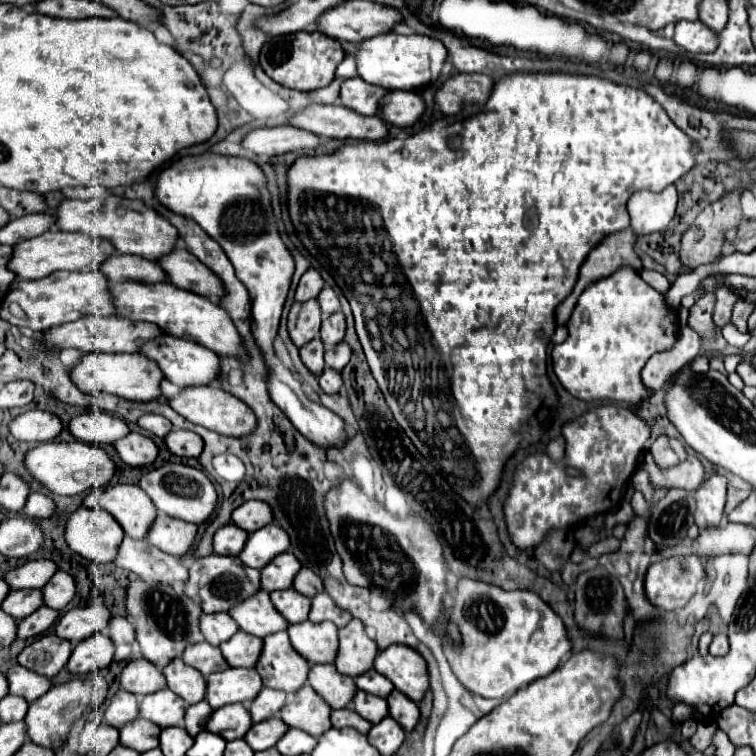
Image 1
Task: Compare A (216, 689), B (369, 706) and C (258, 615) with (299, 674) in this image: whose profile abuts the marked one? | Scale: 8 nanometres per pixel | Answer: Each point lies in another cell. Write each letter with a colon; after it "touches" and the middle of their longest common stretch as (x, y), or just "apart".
A: touches (260, 676)
B: apart
C: touches (274, 633)

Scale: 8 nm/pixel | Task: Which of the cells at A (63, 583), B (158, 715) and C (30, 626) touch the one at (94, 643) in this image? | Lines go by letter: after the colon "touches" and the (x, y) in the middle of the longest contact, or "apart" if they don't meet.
A: apart
B: apart
C: apart

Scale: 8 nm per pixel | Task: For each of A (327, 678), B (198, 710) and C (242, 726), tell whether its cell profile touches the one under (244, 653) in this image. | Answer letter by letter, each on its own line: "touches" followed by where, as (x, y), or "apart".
A: apart
B: apart
C: apart

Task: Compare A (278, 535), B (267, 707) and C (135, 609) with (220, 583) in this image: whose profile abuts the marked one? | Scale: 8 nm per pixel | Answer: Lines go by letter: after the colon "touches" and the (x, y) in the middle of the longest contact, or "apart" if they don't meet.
A: touches (248, 564)
B: apart
C: touches (193, 600)

